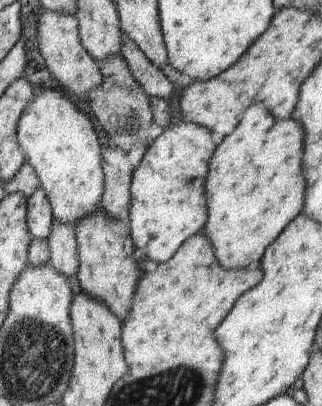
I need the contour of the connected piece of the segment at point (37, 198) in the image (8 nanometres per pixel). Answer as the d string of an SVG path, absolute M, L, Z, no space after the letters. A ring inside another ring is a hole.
M38 188L28 200L28 216L26 218L28 231L33 238L48 240L54 224L54 216L50 202L42 188Z

